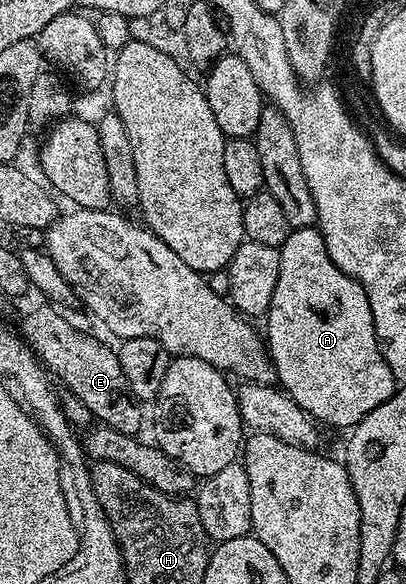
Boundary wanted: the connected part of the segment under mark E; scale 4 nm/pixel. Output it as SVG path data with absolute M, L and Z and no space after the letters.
M49 303L42 304L22 319L19 328L20 336L37 360L58 382L61 380L66 385L64 388L68 392L82 401L100 424L115 427L115 431L140 434L142 406L127 383L127 375L123 375L123 367L119 367L116 348L112 344L104 345L89 333L80 333L60 313L60 308Z

